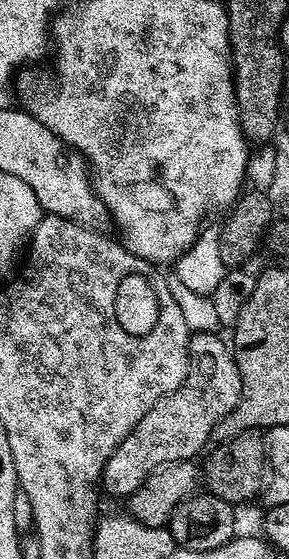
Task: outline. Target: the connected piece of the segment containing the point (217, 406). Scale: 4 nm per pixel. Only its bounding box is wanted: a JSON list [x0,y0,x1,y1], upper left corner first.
[101,331,242,499]

